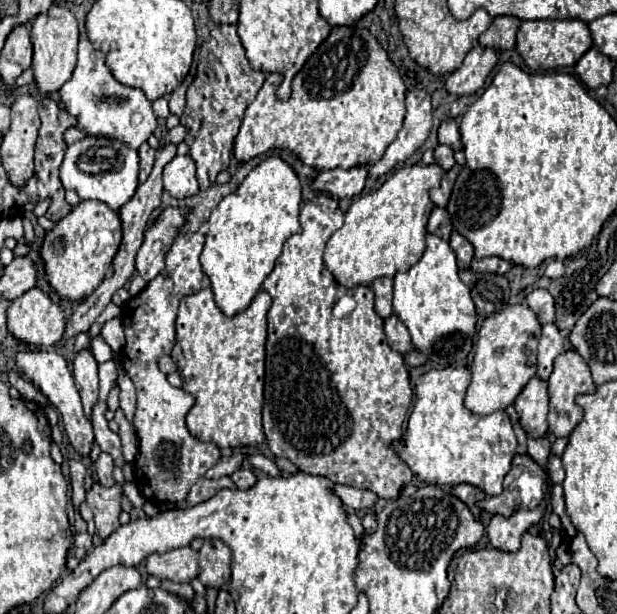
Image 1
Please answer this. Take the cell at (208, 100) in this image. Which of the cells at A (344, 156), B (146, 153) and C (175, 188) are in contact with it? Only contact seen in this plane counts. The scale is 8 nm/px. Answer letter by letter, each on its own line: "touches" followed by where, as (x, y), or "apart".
A: touches (243, 115)
B: apart
C: touches (195, 170)

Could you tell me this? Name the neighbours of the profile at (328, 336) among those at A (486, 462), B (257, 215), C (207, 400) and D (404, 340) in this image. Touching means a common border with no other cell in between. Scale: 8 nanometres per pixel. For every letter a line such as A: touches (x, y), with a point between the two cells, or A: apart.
A: touches (402, 436)
B: touches (283, 245)
C: touches (263, 384)
D: touches (388, 342)

